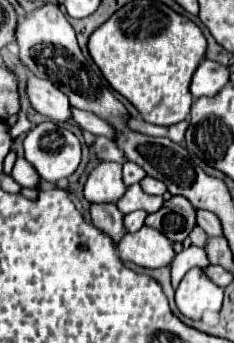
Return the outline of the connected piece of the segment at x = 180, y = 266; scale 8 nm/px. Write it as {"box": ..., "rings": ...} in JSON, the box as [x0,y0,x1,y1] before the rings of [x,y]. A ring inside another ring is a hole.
{"box":[172,244,208,288],"rings":[[[192,244],[192,246],[184,248],[180,254],[176,254],[176,258],[172,260],[172,286],[176,288],[180,284],[180,280],[184,278],[184,274],[194,266],[206,268],[208,258],[206,258],[204,248],[198,248]]]}

